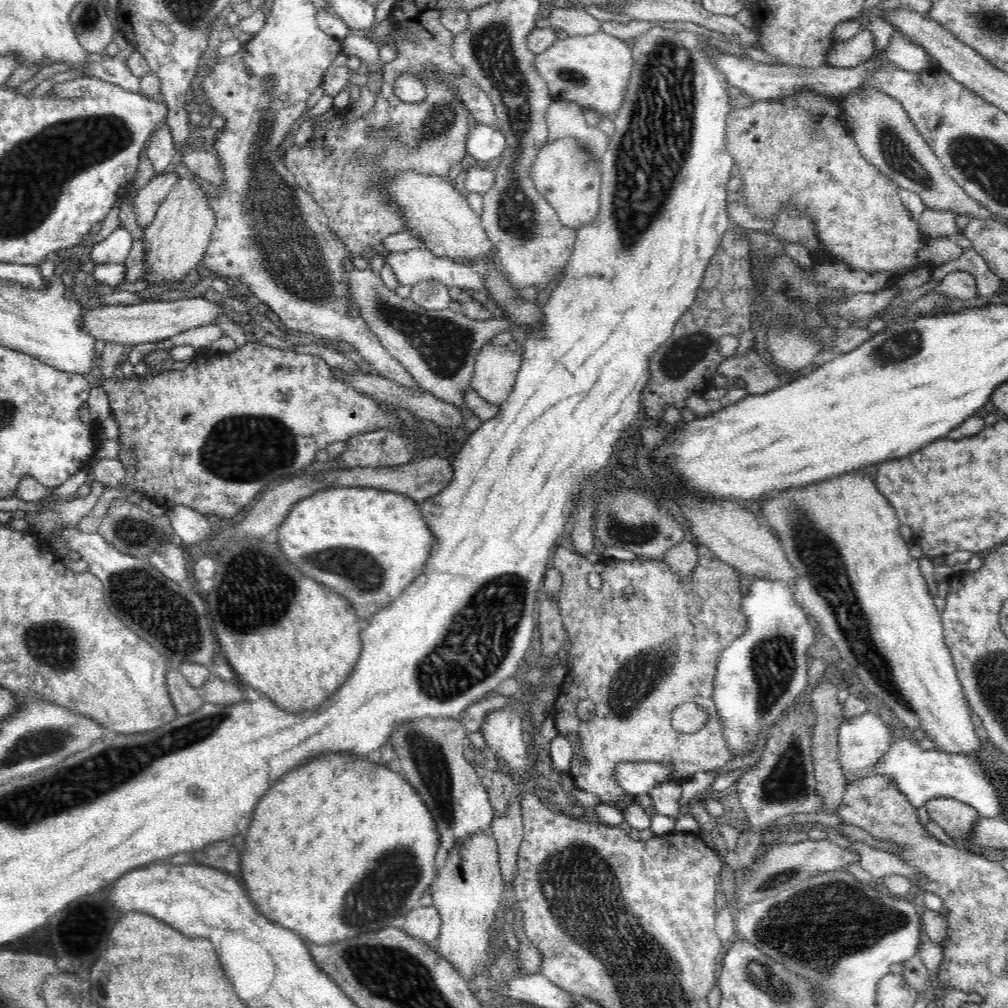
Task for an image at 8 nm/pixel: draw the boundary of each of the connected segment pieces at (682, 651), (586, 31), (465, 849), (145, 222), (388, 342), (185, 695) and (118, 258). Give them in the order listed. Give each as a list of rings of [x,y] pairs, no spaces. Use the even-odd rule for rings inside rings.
[[[557,543],[554,546],[554,552],[550,560],[550,565],[557,568],[562,573],[562,584],[559,590],[559,610],[561,611],[562,624],[566,629],[568,642],[565,652],[568,654],[568,659],[572,661],[572,668],[568,670],[559,690],[556,702],[552,712],[552,718],[556,724],[558,733],[562,733],[564,737],[570,733],[578,735],[580,737],[580,744],[574,746],[574,756],[572,757],[570,776],[574,782],[575,788],[584,790],[584,792],[590,792],[598,796],[604,804],[616,806],[618,800],[622,800],[624,796],[633,798],[635,796],[628,794],[620,783],[616,781],[616,768],[625,762],[642,762],[652,761],[655,763],[668,763],[672,769],[676,770],[676,773],[682,778],[690,778],[695,772],[706,772],[708,770],[716,770],[725,764],[728,764],[728,760],[733,758],[732,751],[729,744],[726,742],[724,735],[722,734],[722,725],[720,715],[715,709],[713,701],[713,680],[717,671],[717,660],[719,654],[734,640],[738,640],[748,626],[748,619],[741,611],[741,600],[743,597],[740,591],[740,572],[734,567],[722,562],[710,549],[703,545],[696,545],[696,553],[698,553],[698,566],[694,574],[690,574],[690,580],[683,582],[680,578],[677,578],[677,574],[670,570],[670,565],[662,558],[646,559],[638,556],[634,560],[618,560],[614,558],[601,558],[597,563],[590,563],[586,557],[578,555],[578,553],[572,553],[569,549],[560,547]],[[590,572],[598,572],[602,578],[602,584],[600,589],[592,589],[588,584],[588,574]],[[632,586],[635,589],[635,593],[628,599],[624,595],[624,589]],[[582,700],[592,700],[595,704],[594,716],[590,720],[582,721],[578,717],[576,712],[576,706],[578,702]],[[686,702],[693,702],[698,706],[703,706],[706,709],[708,720],[704,723],[704,726],[698,730],[698,732],[692,732],[686,734],[685,732],[678,732],[674,730],[672,726],[672,712],[680,706],[680,704],[686,704]]]
[[[554,8],[549,20],[556,36],[560,31],[568,36],[586,36],[602,31],[601,22],[582,8]]]
[[[480,830],[471,835],[464,843],[457,843],[449,853],[446,863],[437,868],[436,878],[429,887],[433,897],[433,906],[441,918],[440,934],[432,946],[436,954],[444,957],[451,966],[456,967],[462,979],[470,984],[480,973],[484,973],[490,964],[490,930],[497,929],[502,910],[506,903],[502,902],[504,891],[502,872],[499,866],[498,844],[490,830]]]
[[[172,168],[155,175],[135,196],[137,224],[144,230],[155,219],[156,212],[181,178]]]
[[[370,268],[348,271],[350,302],[358,304],[360,317],[374,332],[382,346],[415,378],[422,390],[434,394],[462,409],[465,414],[465,429],[470,433],[478,430],[483,421],[464,405],[464,394],[471,387],[470,380],[480,349],[499,332],[508,331],[508,319],[472,320],[448,307],[444,310],[424,310],[411,297],[402,298],[390,291],[382,282],[380,274]]]
[[[168,669],[166,686],[178,715],[184,716],[198,710],[205,700],[182,675],[180,669]]]
[[[119,226],[92,248],[92,260],[98,264],[123,264],[132,250],[134,238]]]

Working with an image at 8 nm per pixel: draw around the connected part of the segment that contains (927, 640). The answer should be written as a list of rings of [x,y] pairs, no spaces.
[[[861,469],[848,474],[840,474],[834,478],[826,478],[822,482],[814,482],[814,484],[806,484],[804,488],[794,488],[794,490],[786,490],[780,492],[778,498],[770,498],[762,510],[764,516],[761,517],[761,522],[768,526],[775,534],[784,552],[786,553],[788,562],[794,567],[796,573],[794,597],[796,601],[802,605],[802,609],[806,611],[806,616],[814,624],[822,625],[824,635],[830,639],[834,647],[838,648],[841,658],[844,659],[853,668],[853,671],[858,674],[858,678],[864,682],[864,686],[874,692],[884,704],[888,704],[894,714],[904,722],[904,726],[908,726],[910,730],[922,730],[916,732],[914,736],[926,736],[931,742],[931,748],[938,752],[947,752],[948,754],[976,754],[982,750],[980,738],[976,734],[972,719],[970,719],[970,705],[964,697],[958,673],[956,673],[956,665],[954,665],[954,657],[950,653],[950,649],[946,645],[944,639],[944,629],[942,628],[941,611],[936,609],[934,598],[930,594],[930,589],[926,585],[926,577],[920,571],[920,563],[908,549],[911,543],[906,543],[900,535],[901,522],[896,516],[896,511],[890,507],[888,500],[878,491],[875,482],[866,473],[861,473]]]

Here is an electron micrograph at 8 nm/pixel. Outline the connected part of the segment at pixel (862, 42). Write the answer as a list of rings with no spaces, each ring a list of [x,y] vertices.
[[[868,26],[848,42],[835,41],[826,54],[826,65],[842,68],[856,66],[872,57],[874,46],[874,33]]]

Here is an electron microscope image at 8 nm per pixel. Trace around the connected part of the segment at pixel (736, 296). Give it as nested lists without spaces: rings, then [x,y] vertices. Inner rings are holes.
[[[733,224],[726,230],[716,254],[708,264],[693,305],[682,314],[670,338],[659,346],[649,363],[650,378],[642,392],[640,410],[648,417],[662,420],[664,407],[673,406],[680,412],[686,407],[687,398],[702,396],[713,388],[712,380],[717,369],[725,362],[718,351],[722,336],[735,336],[739,345],[734,356],[748,354],[756,346],[752,324],[754,281],[750,277],[750,241],[745,228]]]

